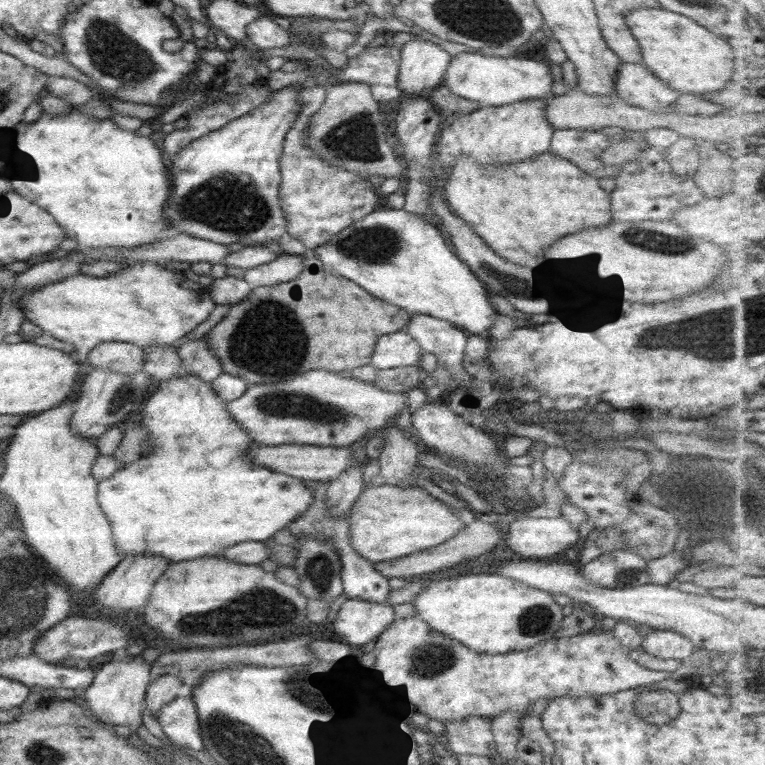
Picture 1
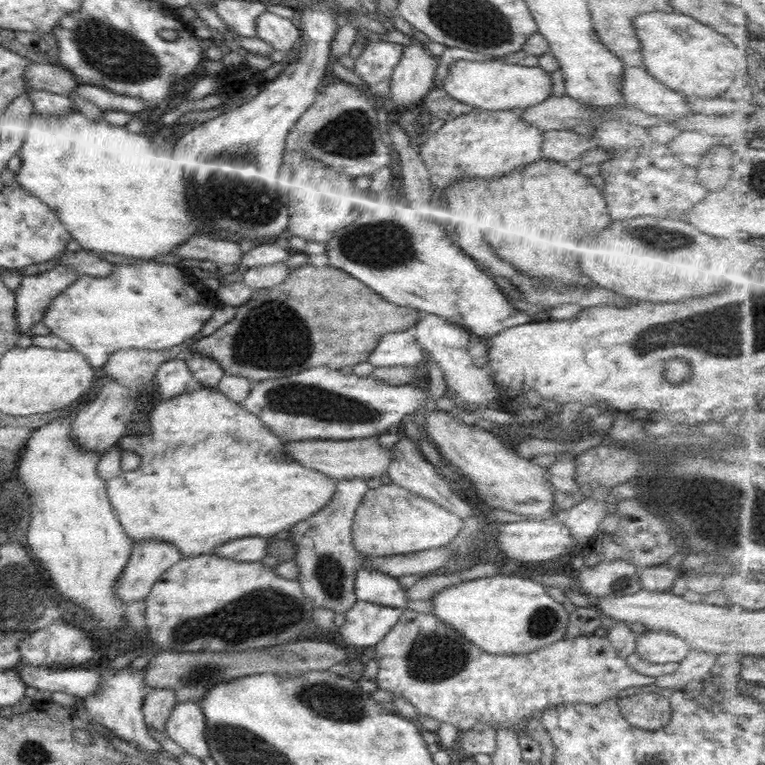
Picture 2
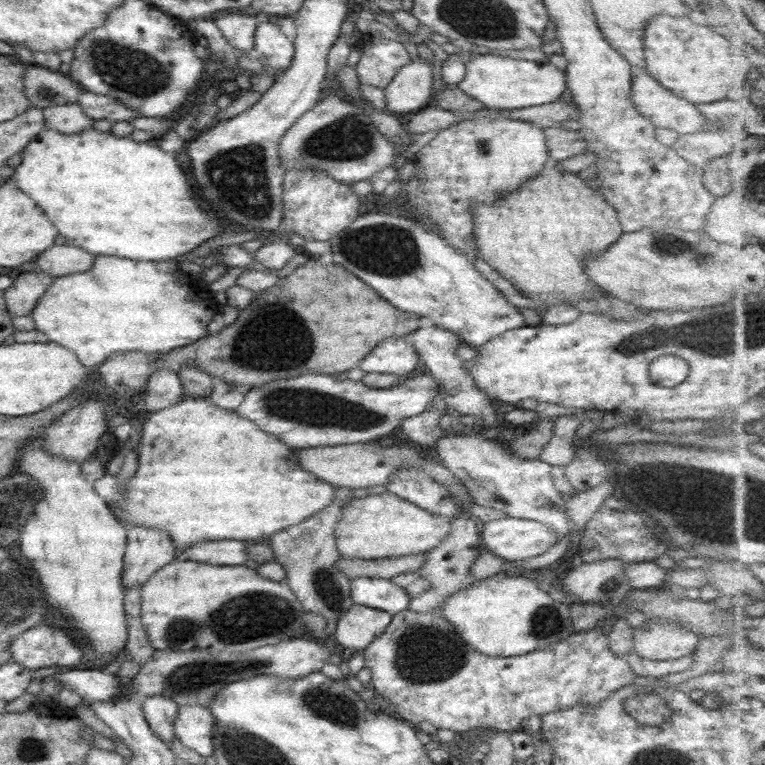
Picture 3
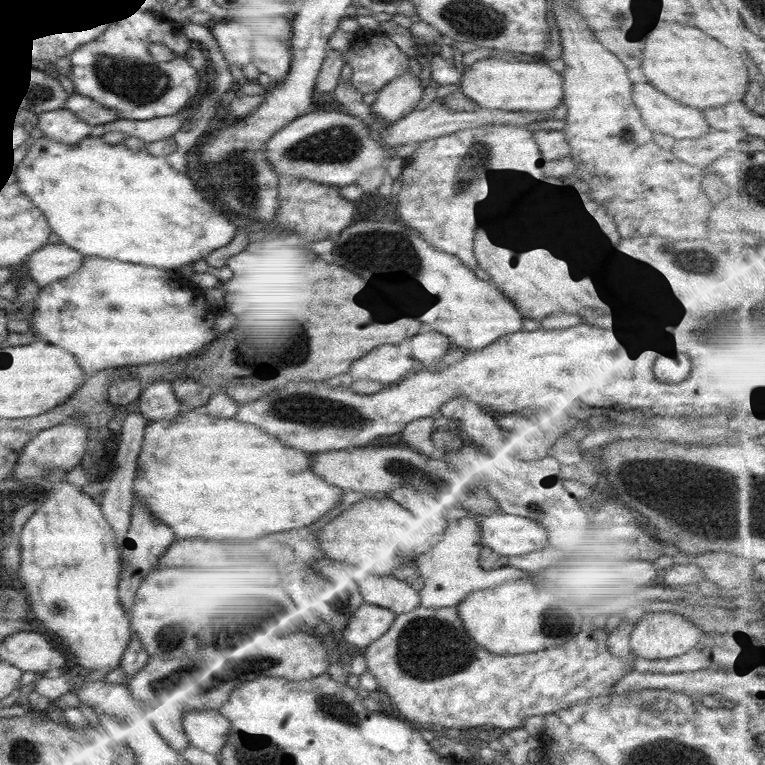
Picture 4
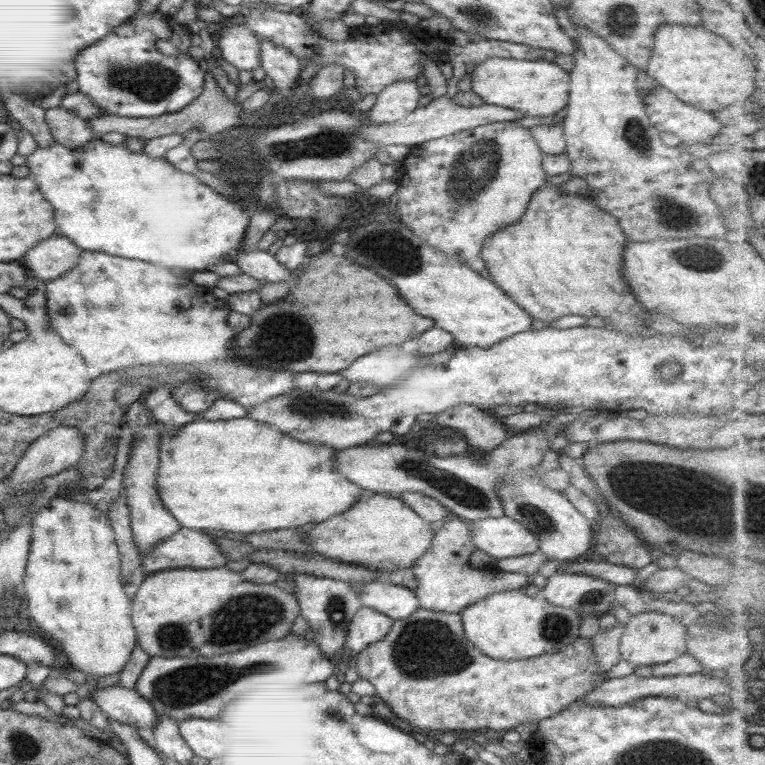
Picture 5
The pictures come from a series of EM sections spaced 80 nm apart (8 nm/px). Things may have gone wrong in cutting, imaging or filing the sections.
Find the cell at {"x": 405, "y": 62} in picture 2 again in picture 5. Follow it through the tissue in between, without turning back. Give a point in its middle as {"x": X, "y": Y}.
{"x": 399, "y": 99}

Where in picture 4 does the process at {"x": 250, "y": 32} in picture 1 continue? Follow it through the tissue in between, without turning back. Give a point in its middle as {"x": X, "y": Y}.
{"x": 270, "y": 57}

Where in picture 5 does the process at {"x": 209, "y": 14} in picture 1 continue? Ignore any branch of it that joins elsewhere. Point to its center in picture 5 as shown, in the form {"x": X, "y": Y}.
{"x": 238, "y": 47}

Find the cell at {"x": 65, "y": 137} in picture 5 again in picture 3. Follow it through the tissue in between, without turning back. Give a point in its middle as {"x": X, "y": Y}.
{"x": 66, "y": 119}

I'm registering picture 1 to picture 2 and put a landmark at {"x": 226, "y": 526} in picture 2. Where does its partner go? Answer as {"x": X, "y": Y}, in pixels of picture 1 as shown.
{"x": 215, "y": 530}

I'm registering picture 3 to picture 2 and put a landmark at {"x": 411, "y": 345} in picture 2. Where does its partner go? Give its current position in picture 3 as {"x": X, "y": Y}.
{"x": 408, "y": 349}

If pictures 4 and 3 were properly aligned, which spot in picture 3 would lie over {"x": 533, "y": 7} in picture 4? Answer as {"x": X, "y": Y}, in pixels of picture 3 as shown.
{"x": 537, "y": 4}

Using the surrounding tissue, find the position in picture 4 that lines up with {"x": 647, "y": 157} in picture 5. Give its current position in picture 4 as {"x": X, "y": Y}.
{"x": 643, "y": 160}

